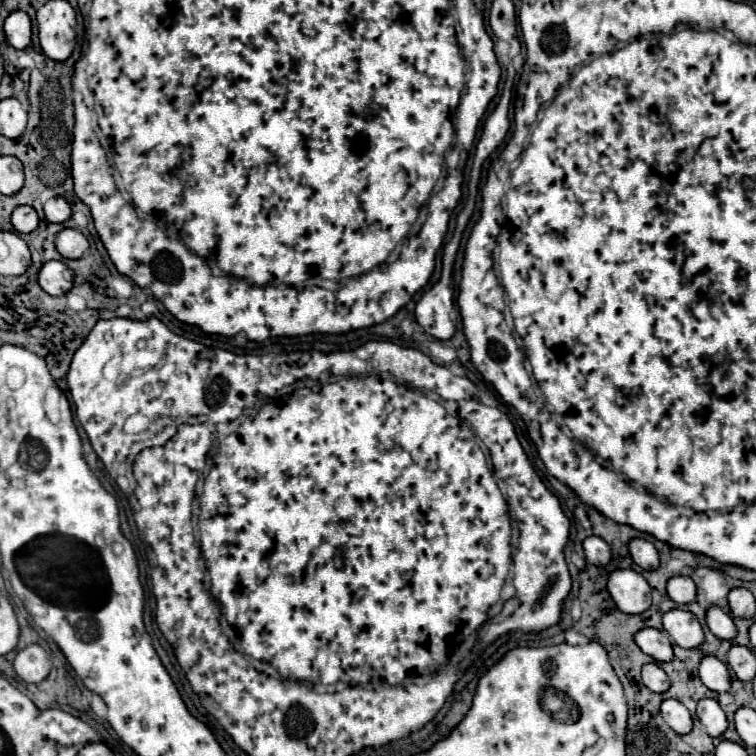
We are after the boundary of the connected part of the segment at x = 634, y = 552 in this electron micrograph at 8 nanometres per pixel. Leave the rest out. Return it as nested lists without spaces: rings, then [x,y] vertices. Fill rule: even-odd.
[[[631,539],[631,543],[629,543],[629,553],[631,553],[633,561],[635,561],[641,569],[645,569],[645,567],[657,569],[657,565],[659,565],[657,549],[655,549],[653,543],[647,541],[647,539]]]

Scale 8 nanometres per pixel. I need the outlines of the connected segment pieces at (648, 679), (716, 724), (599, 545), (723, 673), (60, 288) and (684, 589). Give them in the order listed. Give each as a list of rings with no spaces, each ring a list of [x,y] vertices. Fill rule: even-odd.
[[[645,663],[641,667],[641,677],[645,687],[655,693],[665,693],[669,687],[669,677],[657,663]]]
[[[701,699],[695,713],[709,735],[719,737],[727,729],[727,717],[715,699]]]
[[[591,535],[583,541],[583,551],[585,551],[587,561],[593,563],[593,565],[599,565],[599,567],[607,565],[609,559],[611,559],[611,549],[597,535]]]
[[[707,655],[703,657],[699,665],[699,679],[705,687],[709,687],[715,693],[725,693],[731,687],[731,675],[725,663],[721,663],[717,657]]]
[[[47,261],[39,275],[39,287],[49,295],[63,295],[73,287],[73,271],[63,261]]]
[[[673,575],[667,581],[667,593],[677,605],[685,605],[695,601],[695,583],[691,577],[685,575]]]

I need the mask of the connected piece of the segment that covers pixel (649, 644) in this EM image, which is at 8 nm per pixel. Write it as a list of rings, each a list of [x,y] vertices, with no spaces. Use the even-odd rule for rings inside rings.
[[[647,627],[647,629],[639,629],[635,633],[635,643],[639,645],[639,649],[647,655],[651,655],[655,661],[671,661],[673,659],[673,649],[671,649],[671,641],[667,639],[667,635],[659,629]]]

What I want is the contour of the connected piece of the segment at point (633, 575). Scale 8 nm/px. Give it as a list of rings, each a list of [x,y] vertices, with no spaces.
[[[633,569],[611,571],[607,591],[623,613],[643,613],[651,605],[651,587],[645,577]]]

